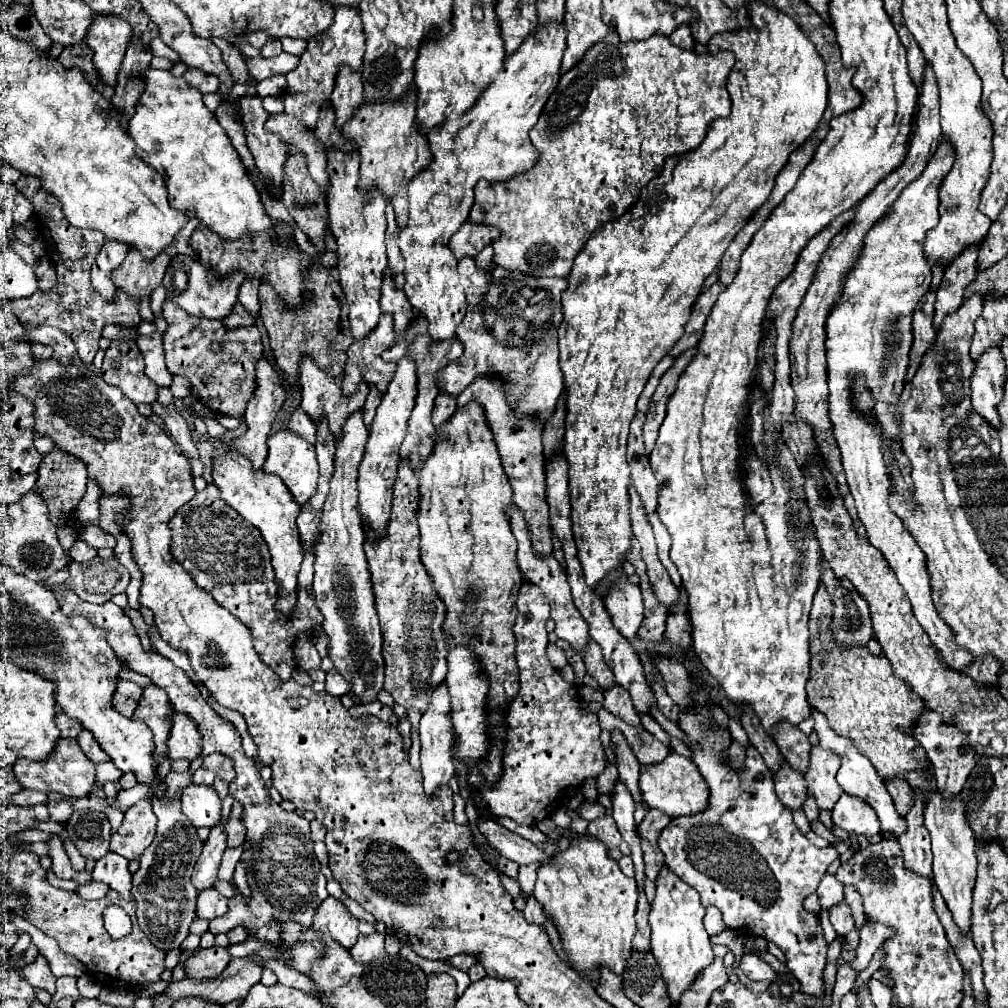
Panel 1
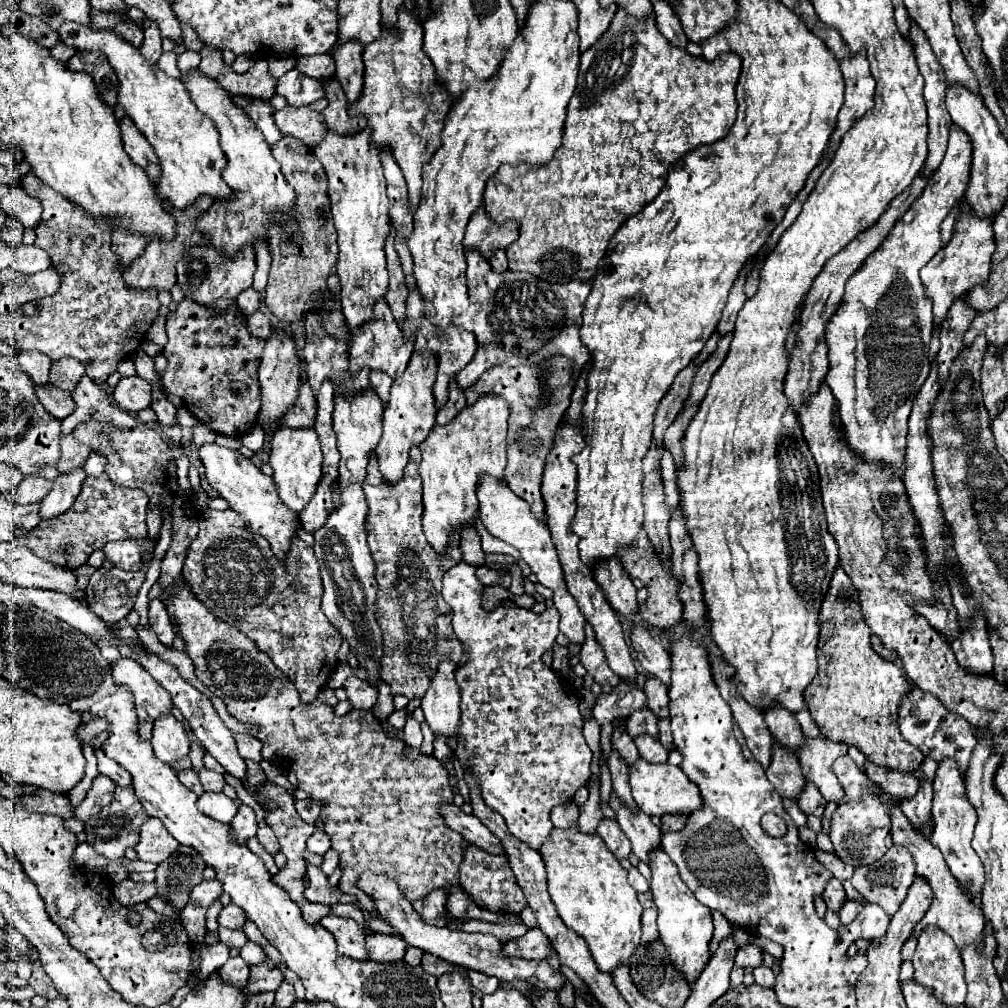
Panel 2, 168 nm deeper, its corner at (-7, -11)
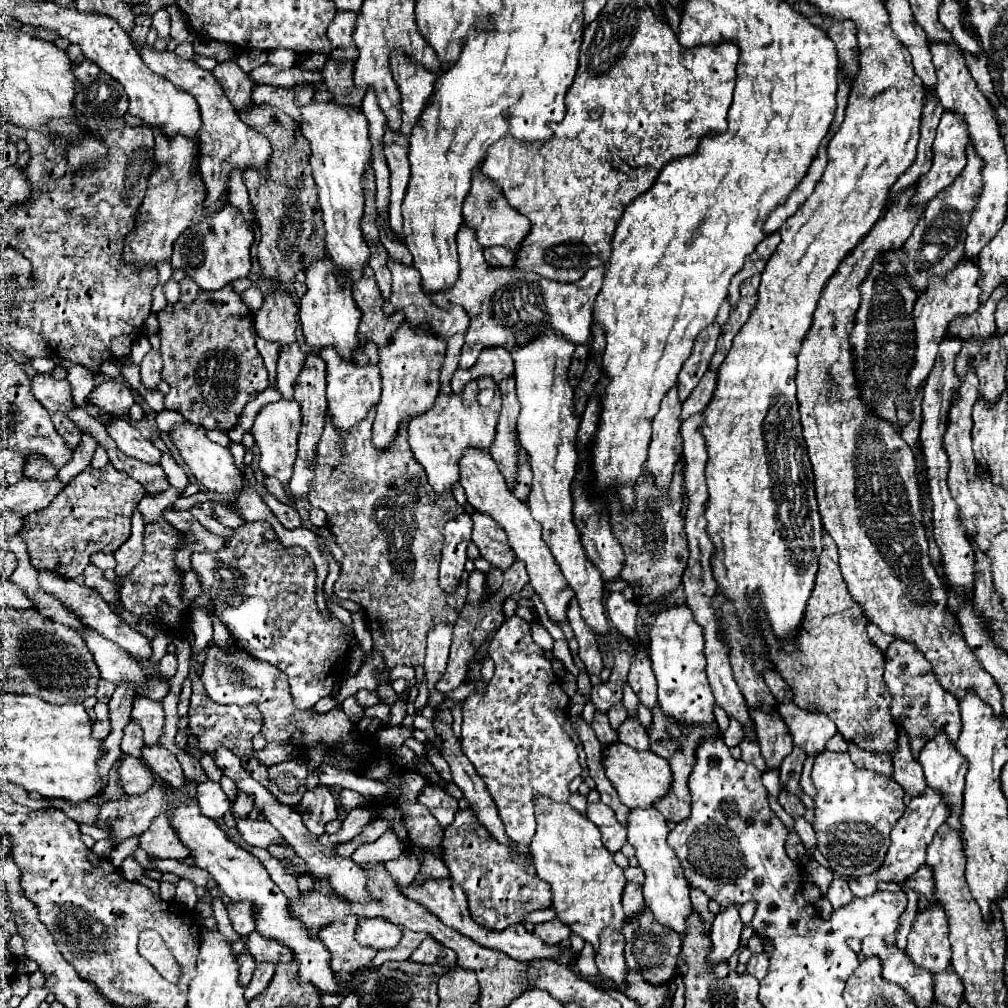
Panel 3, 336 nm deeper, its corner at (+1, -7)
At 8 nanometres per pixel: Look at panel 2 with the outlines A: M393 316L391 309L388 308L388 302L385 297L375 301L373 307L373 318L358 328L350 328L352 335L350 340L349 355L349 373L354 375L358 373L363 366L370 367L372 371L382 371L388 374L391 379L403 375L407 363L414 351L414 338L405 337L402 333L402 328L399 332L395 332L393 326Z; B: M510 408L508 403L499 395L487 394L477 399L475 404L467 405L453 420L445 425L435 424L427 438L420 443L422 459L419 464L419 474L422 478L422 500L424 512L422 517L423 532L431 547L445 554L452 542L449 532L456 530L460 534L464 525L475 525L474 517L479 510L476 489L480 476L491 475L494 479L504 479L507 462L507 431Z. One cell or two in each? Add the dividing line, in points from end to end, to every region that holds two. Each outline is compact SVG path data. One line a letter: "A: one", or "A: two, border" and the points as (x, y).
A: one
B: one

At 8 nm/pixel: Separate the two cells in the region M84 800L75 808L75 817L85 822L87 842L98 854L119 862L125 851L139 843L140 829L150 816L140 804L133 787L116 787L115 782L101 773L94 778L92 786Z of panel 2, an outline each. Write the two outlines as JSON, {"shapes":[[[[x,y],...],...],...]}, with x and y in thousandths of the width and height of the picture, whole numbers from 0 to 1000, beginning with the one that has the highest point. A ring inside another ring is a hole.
{"shapes":[[[[100,767],[93,772],[91,780],[83,794],[74,802],[74,811],[81,815],[86,815],[94,807],[98,807],[102,801],[106,801],[114,786],[114,776],[106,769]]],[[[131,780],[115,781],[112,794],[106,801],[102,801],[98,807],[94,807],[86,813],[83,825],[86,828],[87,837],[90,837],[97,847],[104,849],[106,853],[118,855],[123,851],[122,847],[125,843],[134,842],[135,837],[138,836],[140,818],[147,815],[148,812]]]]}

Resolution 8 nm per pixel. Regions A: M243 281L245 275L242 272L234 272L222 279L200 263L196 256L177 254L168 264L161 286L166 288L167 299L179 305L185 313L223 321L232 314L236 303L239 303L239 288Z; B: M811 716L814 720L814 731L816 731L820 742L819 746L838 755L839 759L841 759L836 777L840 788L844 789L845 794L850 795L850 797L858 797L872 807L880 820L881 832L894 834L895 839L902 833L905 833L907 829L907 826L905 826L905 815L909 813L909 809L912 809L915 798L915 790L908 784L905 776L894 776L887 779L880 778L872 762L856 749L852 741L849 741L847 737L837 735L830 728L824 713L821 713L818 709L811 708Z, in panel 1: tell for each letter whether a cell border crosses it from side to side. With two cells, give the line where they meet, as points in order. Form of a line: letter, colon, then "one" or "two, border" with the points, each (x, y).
A: one
B: two, border (885, 779), (885, 788), (894, 808), (904, 818)

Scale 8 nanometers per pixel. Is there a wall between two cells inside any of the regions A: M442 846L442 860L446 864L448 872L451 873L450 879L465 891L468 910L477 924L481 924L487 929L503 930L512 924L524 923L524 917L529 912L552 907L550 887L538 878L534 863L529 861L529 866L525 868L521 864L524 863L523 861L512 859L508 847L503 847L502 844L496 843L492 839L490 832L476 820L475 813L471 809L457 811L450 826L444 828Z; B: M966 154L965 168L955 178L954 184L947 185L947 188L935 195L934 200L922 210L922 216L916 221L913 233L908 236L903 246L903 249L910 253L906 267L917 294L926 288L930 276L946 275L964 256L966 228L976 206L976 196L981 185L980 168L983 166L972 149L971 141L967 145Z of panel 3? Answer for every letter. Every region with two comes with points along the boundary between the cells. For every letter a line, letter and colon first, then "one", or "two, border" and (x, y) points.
A: one
B: one

